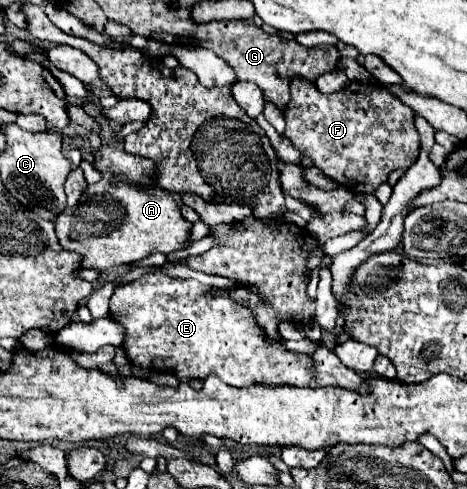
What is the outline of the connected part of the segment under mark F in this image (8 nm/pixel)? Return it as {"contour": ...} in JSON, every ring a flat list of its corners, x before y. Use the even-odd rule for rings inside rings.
{"contour":[[293,76,289,88,291,100,285,112,285,136,303,156,309,156,319,170,327,172,331,180,335,180,349,192,373,194,377,186,387,182,393,170,407,170,419,156,419,132,415,128,415,112,381,86,349,82,343,90,335,94,321,94,315,84,303,82,299,76]]}

